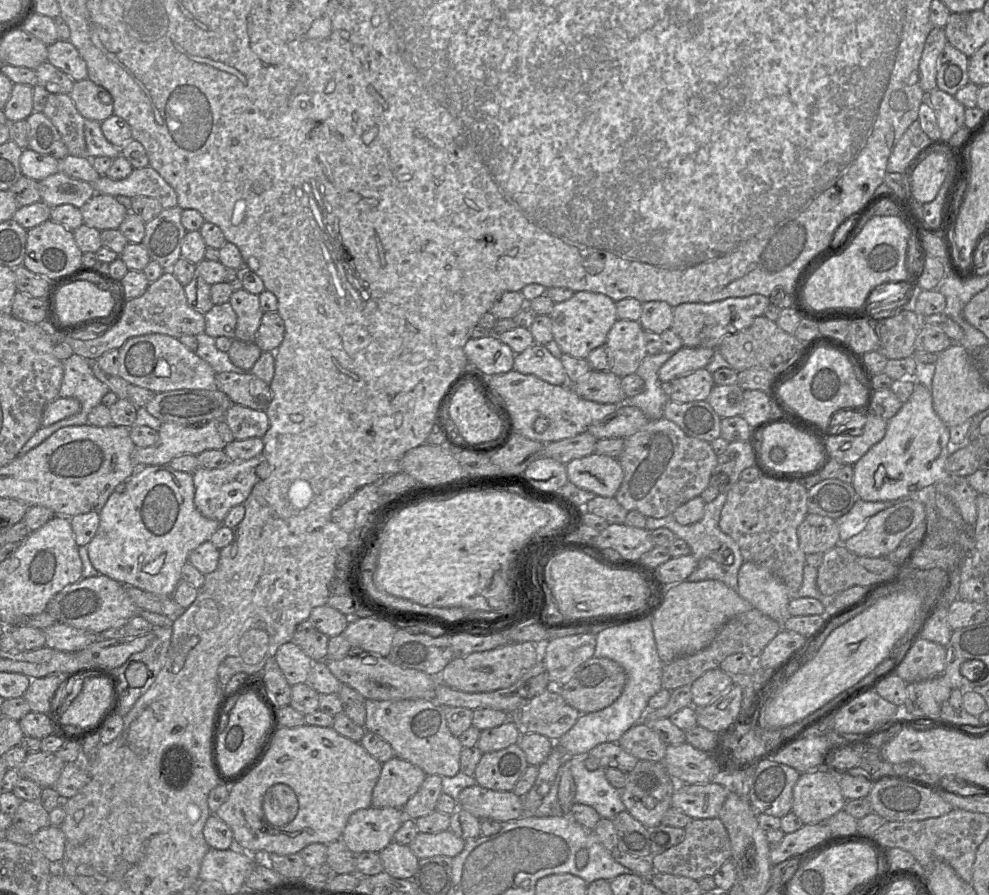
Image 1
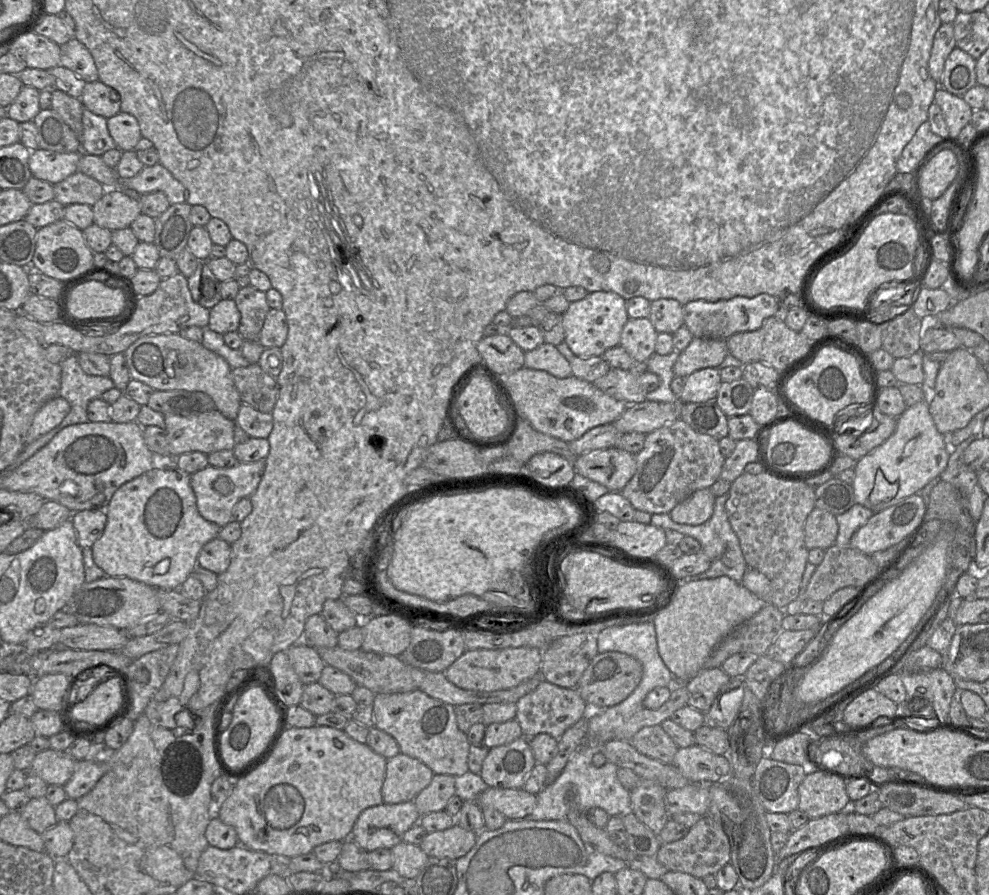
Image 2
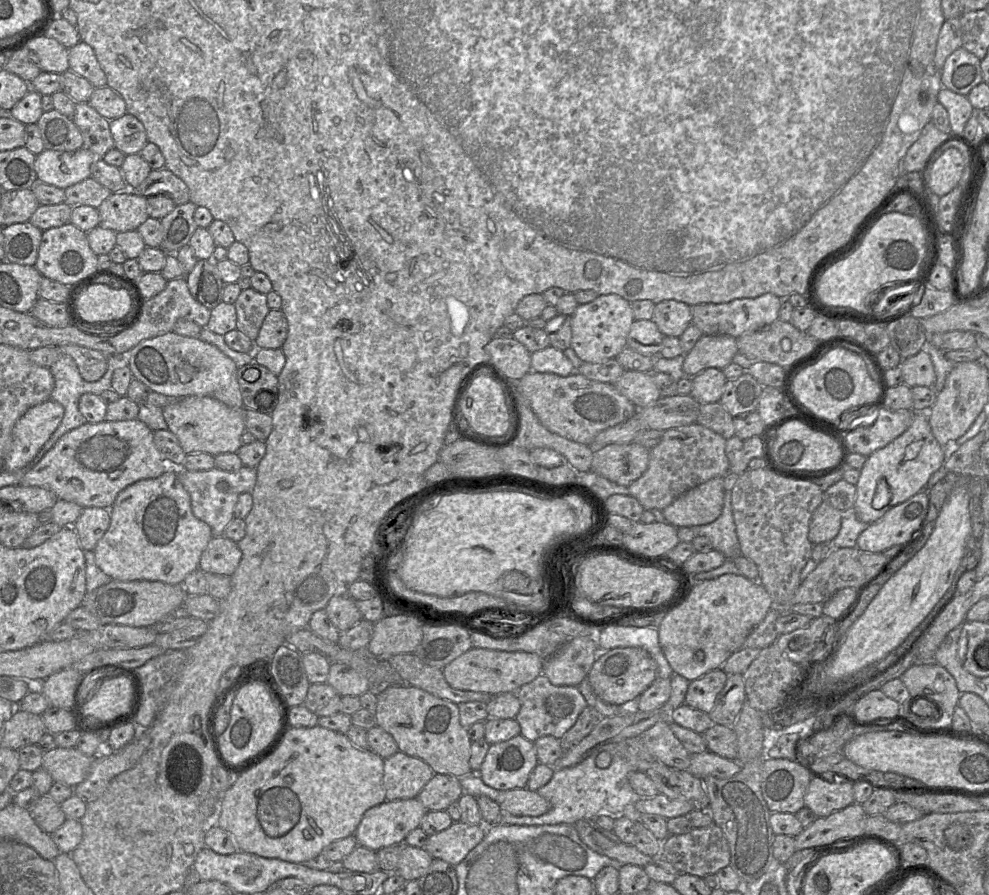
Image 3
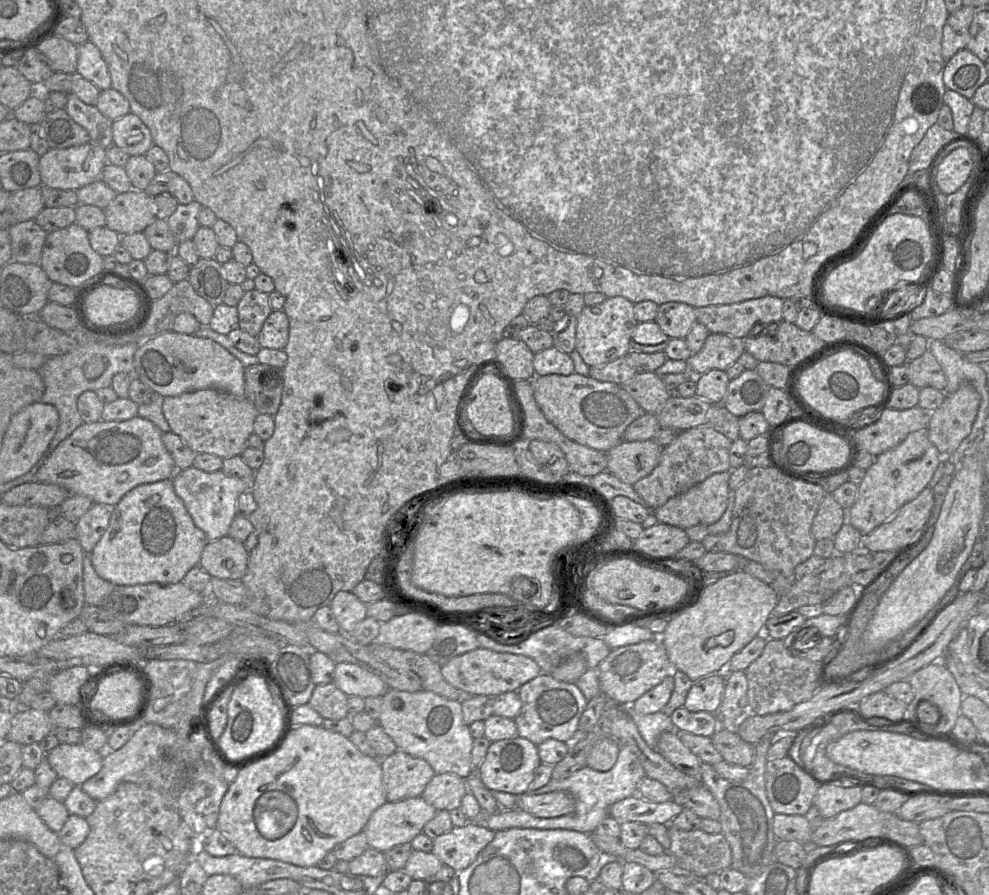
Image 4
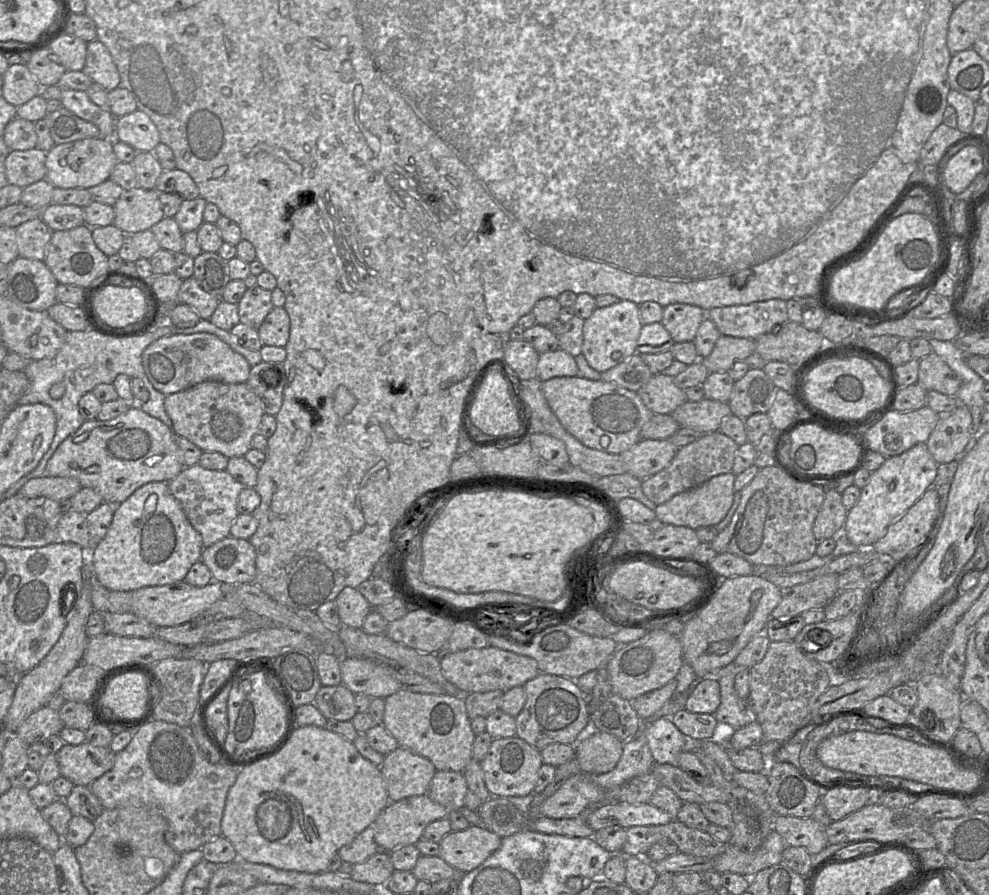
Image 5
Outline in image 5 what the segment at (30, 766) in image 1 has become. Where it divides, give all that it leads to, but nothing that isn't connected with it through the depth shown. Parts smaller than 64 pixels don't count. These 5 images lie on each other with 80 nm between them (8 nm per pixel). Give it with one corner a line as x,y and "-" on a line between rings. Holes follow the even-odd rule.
87,742
79,745
64,744
56,752
61,776
75,786
89,786
114,766
114,756
109,747
94,746

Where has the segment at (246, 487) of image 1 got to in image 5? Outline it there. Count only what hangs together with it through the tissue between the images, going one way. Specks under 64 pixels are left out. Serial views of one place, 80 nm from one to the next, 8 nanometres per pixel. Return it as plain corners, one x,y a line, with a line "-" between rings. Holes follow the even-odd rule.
199,464
184,467
173,480
168,482
168,487
192,527
200,534
204,548
230,536
232,523
239,515
238,496
245,486
236,481
226,470
209,470

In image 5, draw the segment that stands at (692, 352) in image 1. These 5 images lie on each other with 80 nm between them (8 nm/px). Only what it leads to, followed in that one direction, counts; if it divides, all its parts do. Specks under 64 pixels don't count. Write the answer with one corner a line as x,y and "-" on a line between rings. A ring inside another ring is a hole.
720,335
712,352
698,360
701,360
710,372
728,372
735,362
744,361
754,352
754,340

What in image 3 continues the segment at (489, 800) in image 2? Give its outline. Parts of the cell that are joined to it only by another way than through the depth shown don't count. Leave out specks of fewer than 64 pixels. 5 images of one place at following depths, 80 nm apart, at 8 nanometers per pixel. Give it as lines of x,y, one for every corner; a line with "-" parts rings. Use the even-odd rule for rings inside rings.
516,788
504,791
504,800
500,807
503,813
536,817
547,813
551,809
551,804
536,791

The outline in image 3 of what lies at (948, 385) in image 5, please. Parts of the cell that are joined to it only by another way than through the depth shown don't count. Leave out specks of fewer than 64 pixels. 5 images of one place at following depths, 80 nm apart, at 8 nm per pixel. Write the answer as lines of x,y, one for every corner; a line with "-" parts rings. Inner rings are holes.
925,350
903,359
899,366
904,383
909,387
931,386
936,380
934,365
930,355

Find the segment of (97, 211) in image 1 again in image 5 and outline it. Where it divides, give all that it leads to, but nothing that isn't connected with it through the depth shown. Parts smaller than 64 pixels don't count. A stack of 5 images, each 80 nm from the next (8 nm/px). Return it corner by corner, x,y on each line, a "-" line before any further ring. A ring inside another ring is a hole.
155,189
124,190
112,207
113,225
125,235
150,230
164,218
159,192

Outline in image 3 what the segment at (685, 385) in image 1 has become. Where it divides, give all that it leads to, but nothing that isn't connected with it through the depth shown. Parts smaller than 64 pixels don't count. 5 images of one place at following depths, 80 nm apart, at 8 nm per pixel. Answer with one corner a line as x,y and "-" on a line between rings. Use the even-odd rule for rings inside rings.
707,368
692,377
690,396
700,404
719,402
726,381
723,369

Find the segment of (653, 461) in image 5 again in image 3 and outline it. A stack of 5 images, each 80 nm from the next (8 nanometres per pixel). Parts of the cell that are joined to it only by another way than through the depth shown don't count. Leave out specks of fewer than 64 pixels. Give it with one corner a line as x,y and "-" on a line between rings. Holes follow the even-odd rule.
635,442
594,448
591,470
619,485
629,486
646,471
650,449

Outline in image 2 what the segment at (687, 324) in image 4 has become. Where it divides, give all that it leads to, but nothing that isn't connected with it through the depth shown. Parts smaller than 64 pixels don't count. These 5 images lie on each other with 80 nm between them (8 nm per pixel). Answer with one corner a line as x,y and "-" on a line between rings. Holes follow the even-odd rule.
668,298
651,301
648,318
658,333
673,333
684,324
683,305

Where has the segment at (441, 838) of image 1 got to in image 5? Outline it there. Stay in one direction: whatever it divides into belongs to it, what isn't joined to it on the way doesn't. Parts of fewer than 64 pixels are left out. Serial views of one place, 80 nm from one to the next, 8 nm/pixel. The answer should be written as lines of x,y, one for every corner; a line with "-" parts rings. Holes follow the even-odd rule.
470,825
462,831
451,831
439,842
439,857
458,871
468,873
480,866
501,846
502,838
486,827

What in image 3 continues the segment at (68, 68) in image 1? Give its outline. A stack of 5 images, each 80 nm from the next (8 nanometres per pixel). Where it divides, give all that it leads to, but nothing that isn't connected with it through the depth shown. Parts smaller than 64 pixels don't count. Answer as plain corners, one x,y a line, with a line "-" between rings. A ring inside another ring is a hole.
80,40
68,49
69,70
87,79
94,88
107,84
107,78
102,70
93,48

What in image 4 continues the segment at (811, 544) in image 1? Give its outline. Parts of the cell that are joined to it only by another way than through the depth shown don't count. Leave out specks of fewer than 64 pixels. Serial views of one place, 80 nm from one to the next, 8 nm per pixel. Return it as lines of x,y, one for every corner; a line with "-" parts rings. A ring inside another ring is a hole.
826,493
811,526
811,534
818,541
833,539
842,525
846,523
846,510

